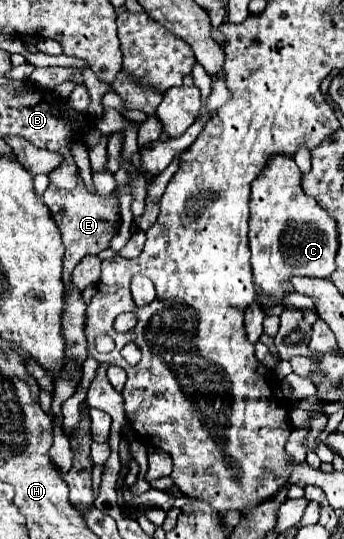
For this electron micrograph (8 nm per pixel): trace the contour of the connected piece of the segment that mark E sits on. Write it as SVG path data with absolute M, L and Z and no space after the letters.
M80 183L76 191L56 191L56 187L48 187L46 193L42 195L44 205L50 209L54 223L58 225L65 244L64 253L64 283L68 285L72 281L72 271L74 267L86 257L86 255L96 255L104 251L110 243L110 239L116 235L116 221L118 221L118 207L114 195L110 199L102 199L98 193L86 191L86 187Z

